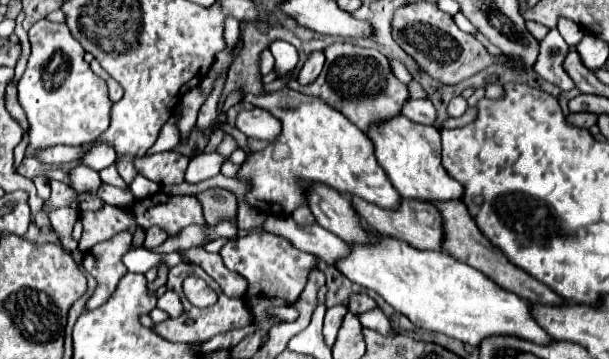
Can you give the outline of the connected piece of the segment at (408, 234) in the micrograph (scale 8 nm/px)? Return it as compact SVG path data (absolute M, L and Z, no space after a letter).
M352 198L352 202L354 202L356 212L364 220L364 224L370 226L370 228L374 228L382 236L390 236L390 238L408 242L416 250L438 250L438 252L446 252L444 246L442 246L442 242L444 242L444 226L442 226L444 218L442 218L442 214L440 214L440 210L436 206L432 206L428 202L416 202L416 200L402 198L400 208L396 212L390 212L390 210L378 208L374 204L368 204L368 202L360 200L360 198Z

